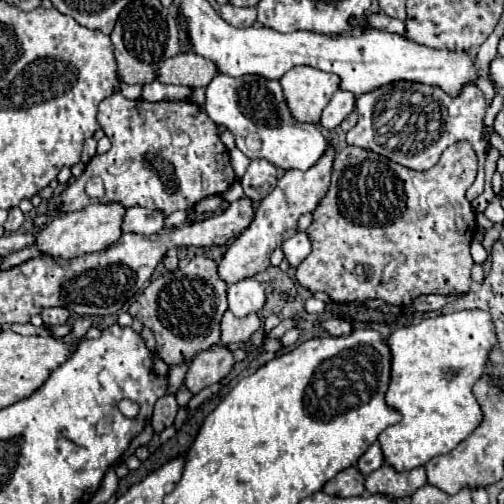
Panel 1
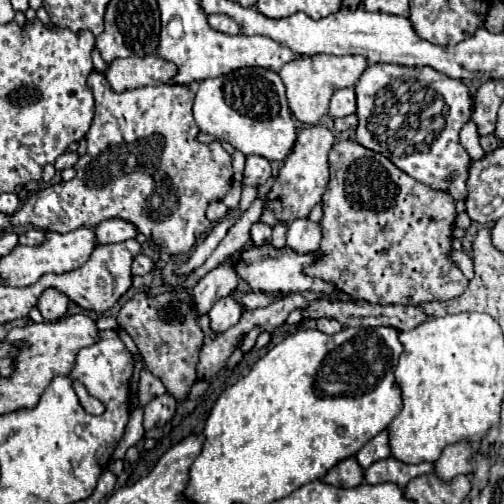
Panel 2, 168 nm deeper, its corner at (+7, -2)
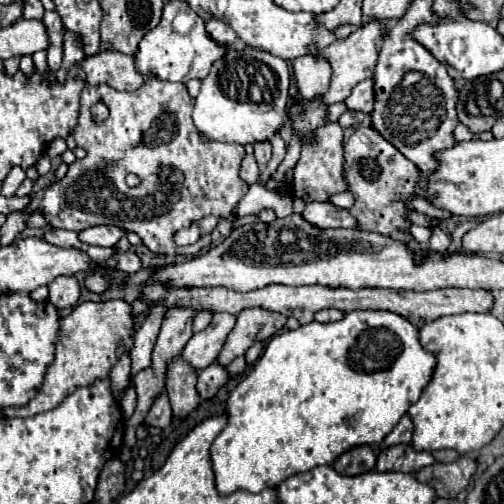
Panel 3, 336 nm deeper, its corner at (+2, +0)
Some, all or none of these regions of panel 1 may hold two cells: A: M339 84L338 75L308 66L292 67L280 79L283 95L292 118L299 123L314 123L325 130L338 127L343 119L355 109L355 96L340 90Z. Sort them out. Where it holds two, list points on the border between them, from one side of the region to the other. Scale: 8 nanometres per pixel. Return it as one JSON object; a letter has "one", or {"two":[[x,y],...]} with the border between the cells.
{"A":{"two":[[339,90],[330,97],[322,109],[319,124]]}}

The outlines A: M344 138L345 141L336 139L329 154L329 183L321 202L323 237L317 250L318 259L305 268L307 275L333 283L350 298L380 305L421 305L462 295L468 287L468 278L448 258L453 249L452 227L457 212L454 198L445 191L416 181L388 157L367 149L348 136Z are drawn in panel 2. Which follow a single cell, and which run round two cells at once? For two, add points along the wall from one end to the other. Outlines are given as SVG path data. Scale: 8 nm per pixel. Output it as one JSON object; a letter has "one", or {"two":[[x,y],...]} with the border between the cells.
{"A":"one"}

